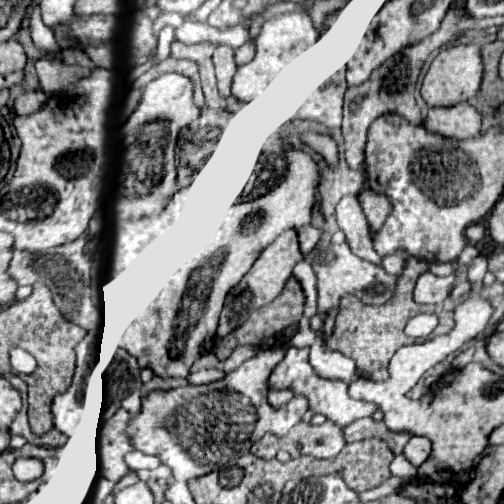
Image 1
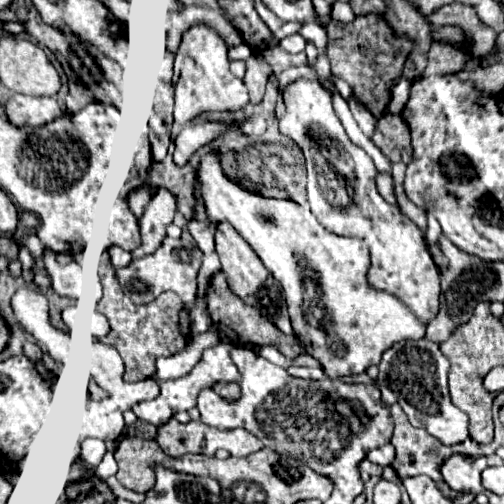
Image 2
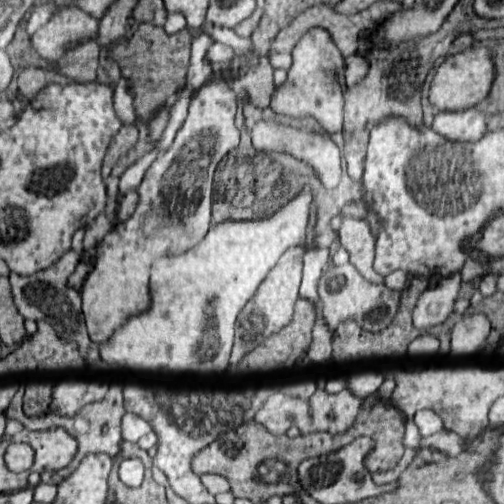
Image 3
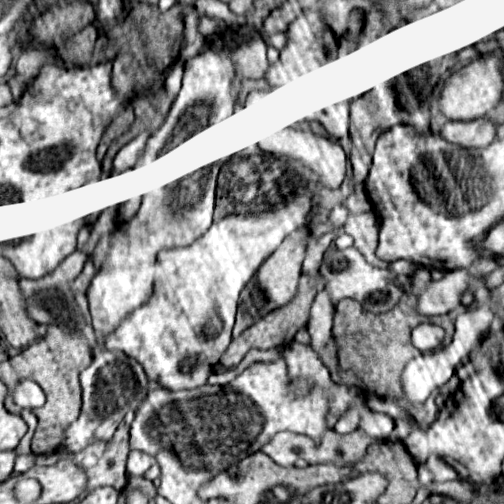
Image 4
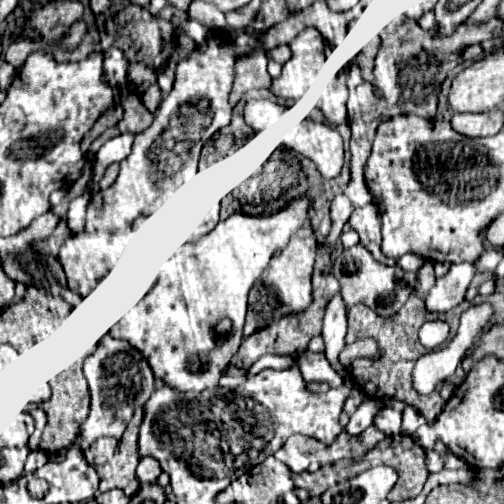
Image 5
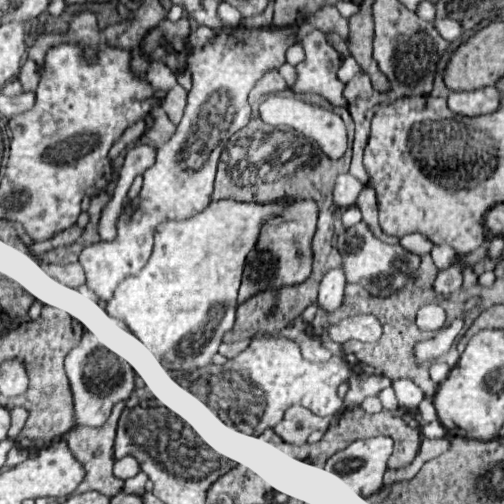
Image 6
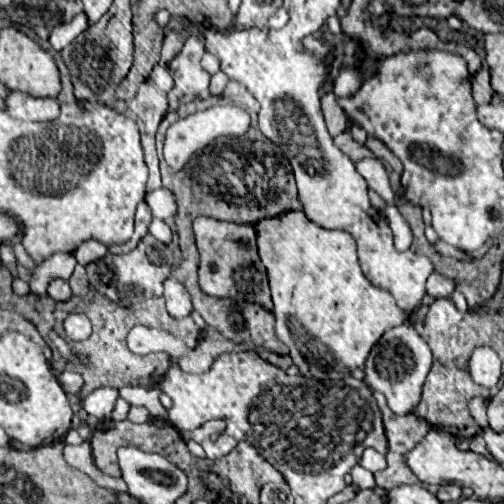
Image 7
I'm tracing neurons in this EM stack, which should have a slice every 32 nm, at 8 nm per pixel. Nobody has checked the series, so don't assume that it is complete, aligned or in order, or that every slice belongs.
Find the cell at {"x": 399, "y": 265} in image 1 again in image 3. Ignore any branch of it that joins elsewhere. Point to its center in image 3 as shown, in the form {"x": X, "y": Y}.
{"x": 396, "y": 280}

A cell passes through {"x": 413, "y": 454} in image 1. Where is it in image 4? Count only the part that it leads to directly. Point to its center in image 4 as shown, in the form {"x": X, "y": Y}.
{"x": 443, "y": 472}

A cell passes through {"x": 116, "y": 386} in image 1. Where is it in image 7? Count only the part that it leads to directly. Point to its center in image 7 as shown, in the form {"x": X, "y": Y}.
{"x": 392, "y": 368}

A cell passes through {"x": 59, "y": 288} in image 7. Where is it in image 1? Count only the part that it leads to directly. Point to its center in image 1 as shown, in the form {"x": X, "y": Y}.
{"x": 430, "y": 290}

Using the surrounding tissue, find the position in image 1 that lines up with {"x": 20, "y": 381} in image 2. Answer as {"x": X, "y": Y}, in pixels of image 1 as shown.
{"x": 468, "y": 388}

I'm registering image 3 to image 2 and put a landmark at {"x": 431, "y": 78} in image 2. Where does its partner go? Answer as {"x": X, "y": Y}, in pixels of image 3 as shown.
{"x": 92, "y": 85}

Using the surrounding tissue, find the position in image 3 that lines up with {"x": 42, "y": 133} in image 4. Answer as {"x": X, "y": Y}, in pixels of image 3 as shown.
{"x": 45, "y": 150}

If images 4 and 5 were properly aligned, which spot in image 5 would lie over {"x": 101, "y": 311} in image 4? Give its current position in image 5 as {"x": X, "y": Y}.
{"x": 77, "y": 273}

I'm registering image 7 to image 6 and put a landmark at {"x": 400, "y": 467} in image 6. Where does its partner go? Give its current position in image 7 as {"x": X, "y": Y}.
{"x": 111, "y": 478}

